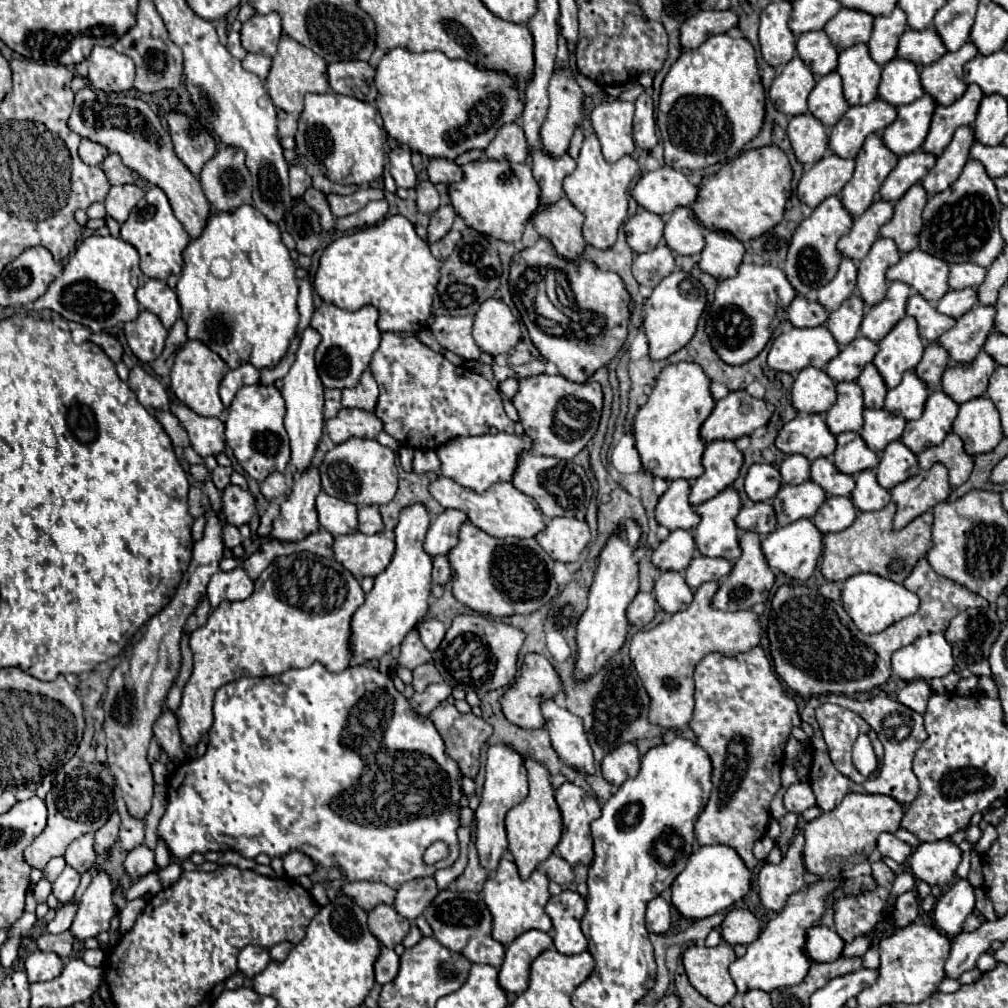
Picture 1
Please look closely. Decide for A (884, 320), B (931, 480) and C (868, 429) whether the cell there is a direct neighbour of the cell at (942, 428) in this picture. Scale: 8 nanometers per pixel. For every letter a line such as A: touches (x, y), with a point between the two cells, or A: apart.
A: apart
B: apart
C: touches (904, 429)

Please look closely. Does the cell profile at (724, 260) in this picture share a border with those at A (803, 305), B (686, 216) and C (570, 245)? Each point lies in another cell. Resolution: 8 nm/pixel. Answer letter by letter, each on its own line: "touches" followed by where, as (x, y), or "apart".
A: apart
B: touches (704, 244)
C: apart

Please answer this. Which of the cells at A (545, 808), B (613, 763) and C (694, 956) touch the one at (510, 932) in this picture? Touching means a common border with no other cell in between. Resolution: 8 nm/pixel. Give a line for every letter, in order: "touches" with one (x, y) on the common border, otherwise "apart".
A: touches (518, 870)
B: apart
C: apart

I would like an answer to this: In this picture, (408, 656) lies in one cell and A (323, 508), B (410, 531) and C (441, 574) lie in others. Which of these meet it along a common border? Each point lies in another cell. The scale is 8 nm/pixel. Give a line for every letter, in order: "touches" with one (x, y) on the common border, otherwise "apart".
A: apart
B: touches (404, 637)
C: apart

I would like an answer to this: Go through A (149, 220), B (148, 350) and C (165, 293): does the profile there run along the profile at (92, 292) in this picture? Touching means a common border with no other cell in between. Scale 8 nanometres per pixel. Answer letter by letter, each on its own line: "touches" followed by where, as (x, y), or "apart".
A: touches (138, 254)
B: touches (133, 319)
C: touches (135, 295)

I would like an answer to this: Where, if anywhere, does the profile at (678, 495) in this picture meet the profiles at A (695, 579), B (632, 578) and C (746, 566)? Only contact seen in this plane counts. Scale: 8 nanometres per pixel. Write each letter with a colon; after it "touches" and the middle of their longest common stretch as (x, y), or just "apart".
A: apart
B: apart
C: apart

